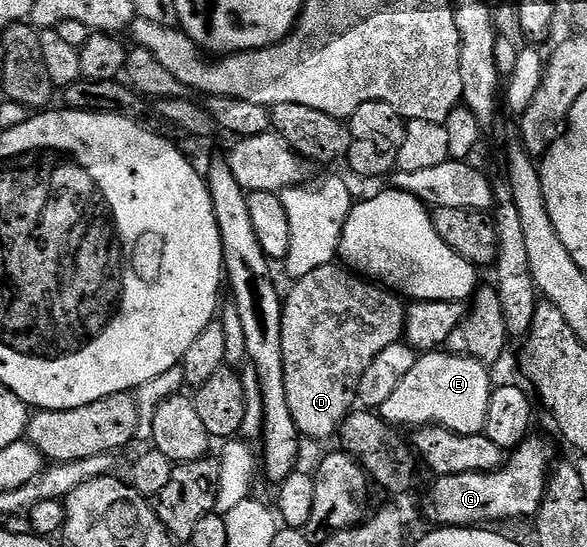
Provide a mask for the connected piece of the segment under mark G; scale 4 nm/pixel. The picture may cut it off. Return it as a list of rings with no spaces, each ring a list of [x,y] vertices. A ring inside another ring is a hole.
[[[527,438],[525,442],[518,448],[513,449],[509,453],[508,459],[505,465],[498,469],[496,472],[473,472],[472,474],[452,474],[451,476],[439,476],[433,482],[434,485],[430,488],[430,501],[426,504],[426,516],[431,520],[431,525],[441,526],[444,528],[473,528],[475,526],[494,526],[497,520],[522,520],[525,516],[530,518],[537,517],[542,500],[546,497],[546,486],[550,479],[550,473],[552,471],[552,463],[550,459],[553,458],[554,452],[550,449],[550,444],[546,440],[534,440],[535,438]]]

